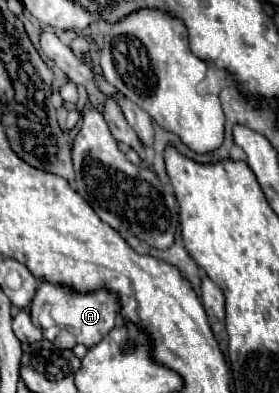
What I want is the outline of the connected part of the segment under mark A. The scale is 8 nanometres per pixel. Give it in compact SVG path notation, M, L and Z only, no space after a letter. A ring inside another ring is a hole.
M39 282L37 294L31 302L33 324L41 326L42 330L43 321L43 337L45 336L45 339L53 342L59 350L69 350L77 342L85 344L87 348L95 346L115 326L117 312L119 312L117 298L113 294L109 294L107 290L99 290L99 292L83 296L83 294L71 292L71 288L53 286L49 282ZM45 308L48 308L50 312L42 313Z

